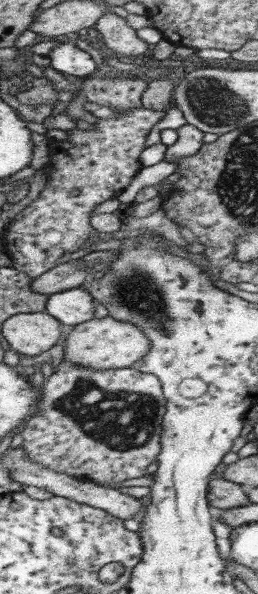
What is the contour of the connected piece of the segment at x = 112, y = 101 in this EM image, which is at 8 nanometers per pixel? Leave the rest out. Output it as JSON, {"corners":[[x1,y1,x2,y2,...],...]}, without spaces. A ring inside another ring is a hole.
{"corners":[[128,76,113,78,94,78,85,80,77,97,67,106,66,113,77,122,84,119,91,124,98,124,99,118,86,110,88,102,120,109,122,115,130,109,143,106,143,96,149,90,150,82,133,79]]}

